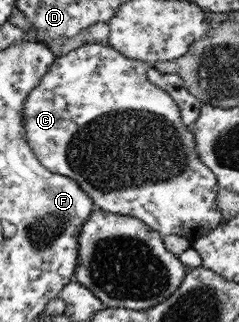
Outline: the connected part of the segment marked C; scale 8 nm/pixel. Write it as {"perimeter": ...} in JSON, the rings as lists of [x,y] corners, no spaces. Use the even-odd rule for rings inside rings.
{"perimeter":[[[100,43],[84,44],[82,47],[72,50],[62,57],[57,57],[52,62],[46,74],[42,76],[38,85],[30,91],[24,102],[22,125],[24,125],[26,141],[28,141],[28,145],[34,151],[36,159],[46,166],[46,169],[50,169],[50,173],[62,174],[62,176],[78,182],[78,186],[93,201],[95,209],[122,216],[136,217],[162,236],[170,234],[180,235],[181,237],[186,237],[190,243],[194,243],[200,237],[209,234],[216,226],[220,226],[223,223],[222,215],[216,204],[217,192],[220,187],[218,186],[214,172],[210,171],[198,159],[198,153],[194,151],[196,141],[193,129],[183,123],[176,102],[166,93],[166,90],[160,89],[160,87],[154,85],[147,78],[150,67],[146,61],[124,57],[122,53],[114,51],[110,45],[100,45]]]}

